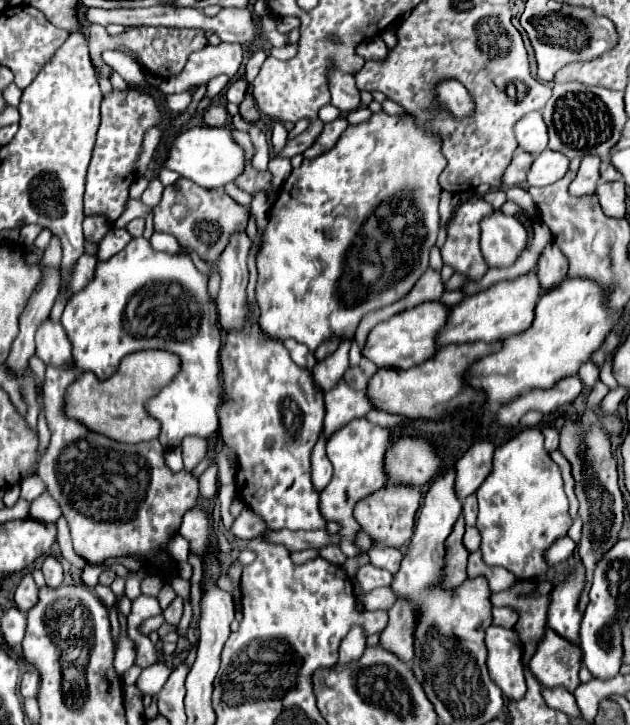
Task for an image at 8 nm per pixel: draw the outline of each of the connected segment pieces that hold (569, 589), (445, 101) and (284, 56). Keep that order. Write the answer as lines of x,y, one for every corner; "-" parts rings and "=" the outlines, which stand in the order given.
578,563
576,571
566,581
556,585
550,593
552,603
550,603
548,627
576,647
580,647
578,629
582,613
578,611
578,595
582,587
584,587
584,567
582,563
=
446,79
438,85
436,91
438,91
440,105
446,107
448,111
452,111
454,117
466,117
472,113
472,99
458,81
=
298,42
285,47
279,47
279,48
271,47
271,49
268,50
268,55
286,61
294,57
294,55
296,55
297,49
298,49

